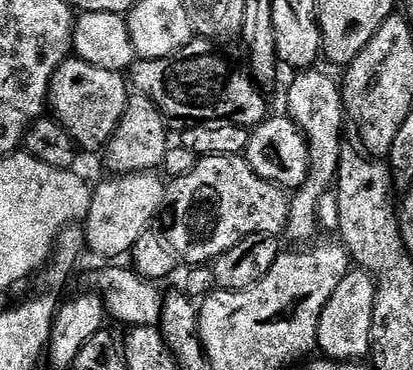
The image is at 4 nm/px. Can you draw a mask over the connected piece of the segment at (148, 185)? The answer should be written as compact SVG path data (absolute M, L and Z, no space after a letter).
M148 172L113 174L92 189L89 197L89 213L83 221L85 243L88 251L97 256L121 256L132 253L139 234L143 234L162 211L166 185L160 175Z

